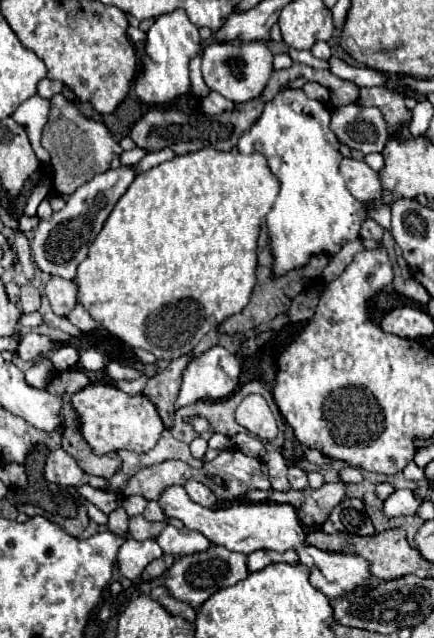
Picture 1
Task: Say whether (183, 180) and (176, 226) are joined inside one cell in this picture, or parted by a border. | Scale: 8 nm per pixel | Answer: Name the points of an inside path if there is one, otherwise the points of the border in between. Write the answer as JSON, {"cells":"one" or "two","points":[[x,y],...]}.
{"cells":"one","points":[[181,204]]}

